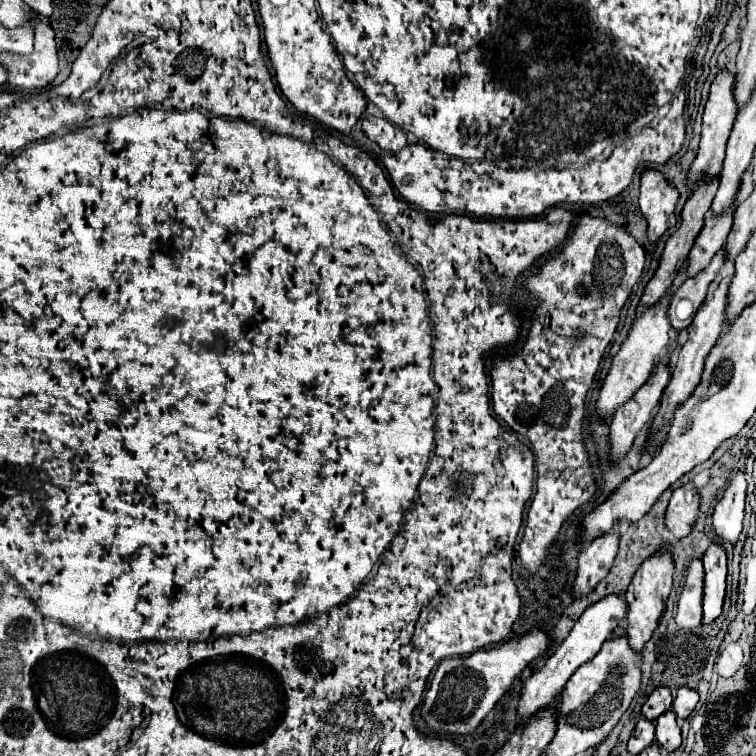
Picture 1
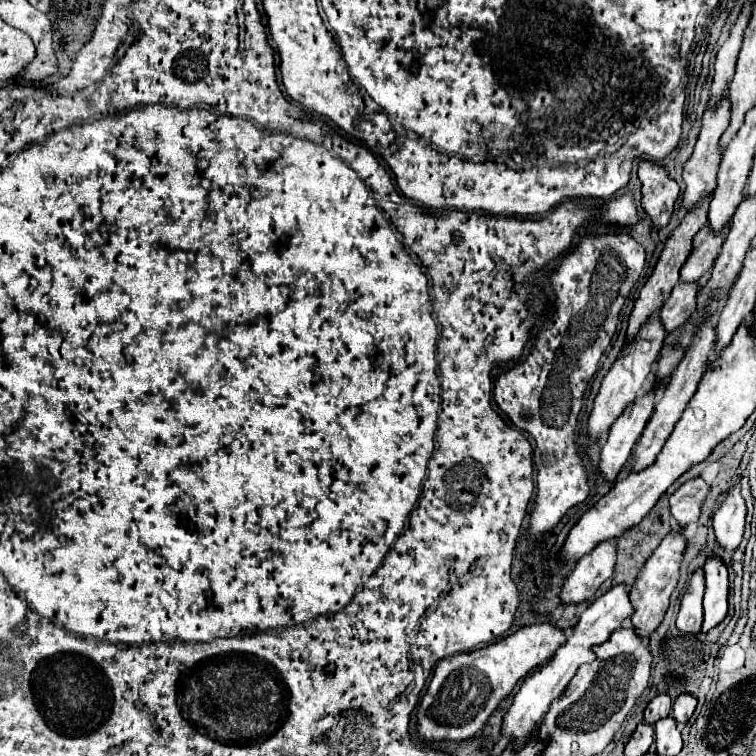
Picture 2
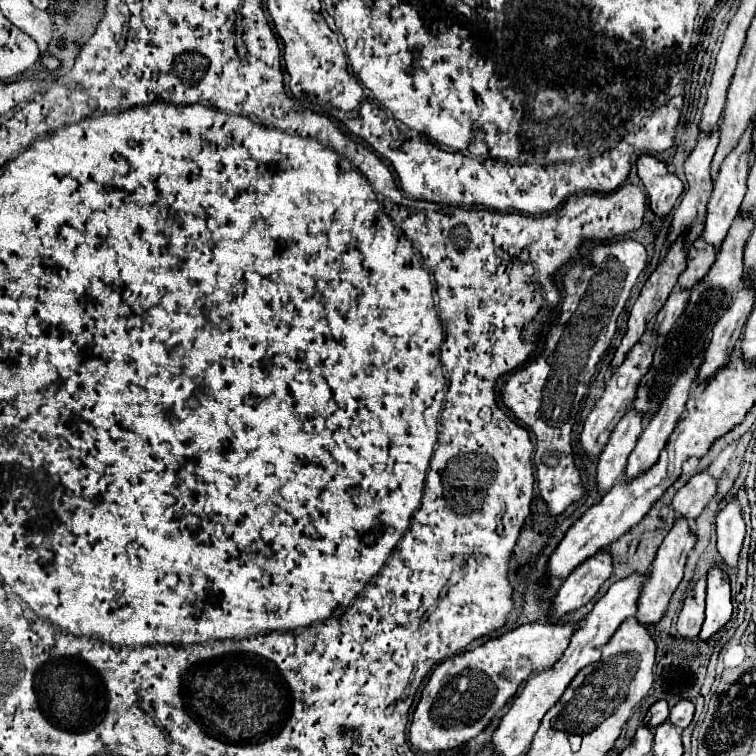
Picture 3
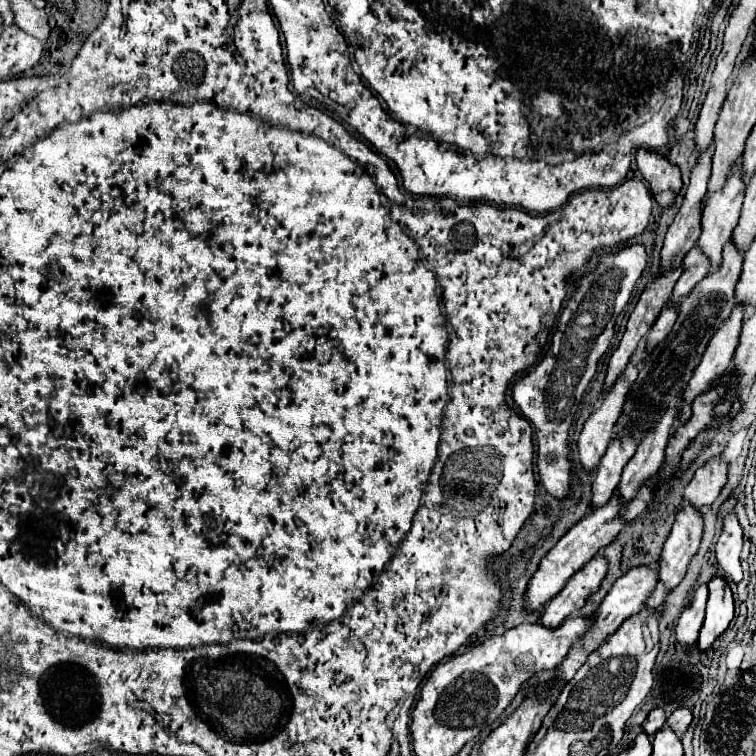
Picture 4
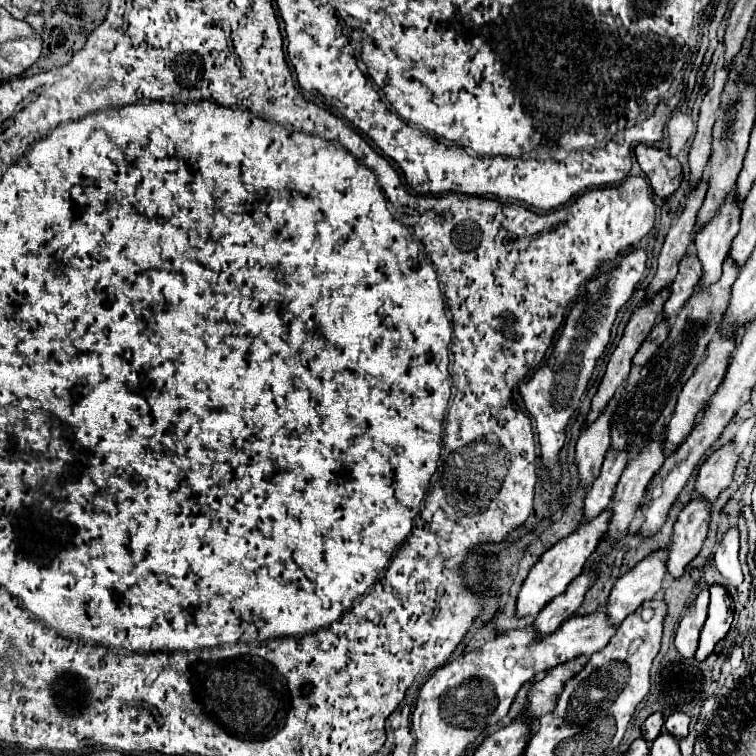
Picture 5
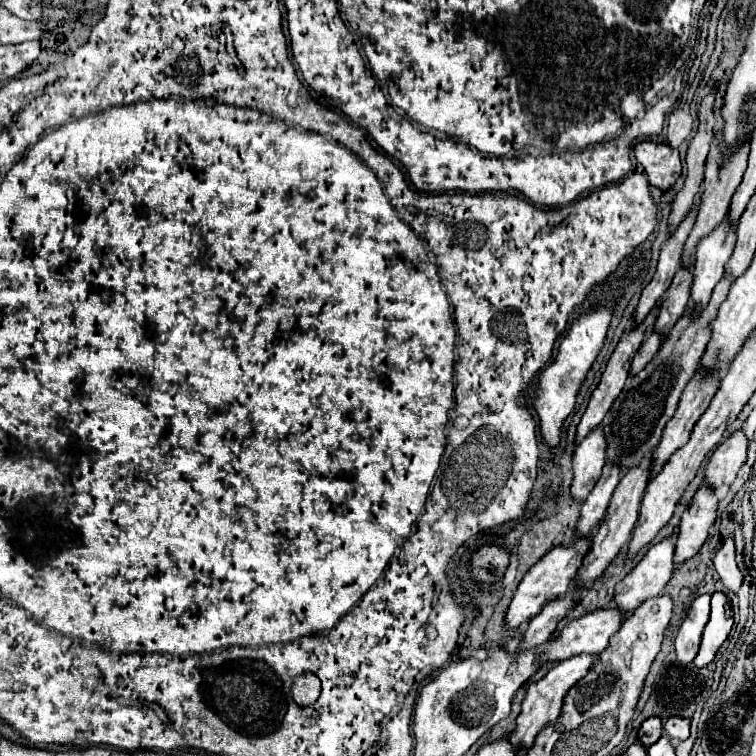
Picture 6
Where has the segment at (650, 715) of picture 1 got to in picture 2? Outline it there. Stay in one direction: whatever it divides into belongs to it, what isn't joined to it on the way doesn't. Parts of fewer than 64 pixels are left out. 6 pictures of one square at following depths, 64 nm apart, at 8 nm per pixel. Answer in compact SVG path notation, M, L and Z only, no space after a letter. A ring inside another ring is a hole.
M660 694L656 696L644 710L644 722L648 724L656 724L658 720L662 718L668 718L672 712L672 702L670 702L670 696L666 694Z

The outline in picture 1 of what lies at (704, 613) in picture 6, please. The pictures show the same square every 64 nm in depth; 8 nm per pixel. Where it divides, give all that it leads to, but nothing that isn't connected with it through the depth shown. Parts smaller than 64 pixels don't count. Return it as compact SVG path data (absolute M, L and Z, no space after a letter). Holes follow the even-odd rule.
M692 560L688 566L686 584L678 600L676 624L680 628L692 630L702 624L702 586L704 586L702 560Z

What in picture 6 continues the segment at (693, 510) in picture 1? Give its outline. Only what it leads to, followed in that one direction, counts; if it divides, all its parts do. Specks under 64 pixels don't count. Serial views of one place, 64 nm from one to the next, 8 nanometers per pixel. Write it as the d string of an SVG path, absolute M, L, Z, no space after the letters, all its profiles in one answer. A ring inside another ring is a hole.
M738 428L736 432L732 432L732 436L722 442L708 466L706 466L706 482L708 486L712 488L718 488L718 486L730 486L738 474L738 470L746 464L746 458L748 458L748 444L750 444L750 438L744 434L744 428Z

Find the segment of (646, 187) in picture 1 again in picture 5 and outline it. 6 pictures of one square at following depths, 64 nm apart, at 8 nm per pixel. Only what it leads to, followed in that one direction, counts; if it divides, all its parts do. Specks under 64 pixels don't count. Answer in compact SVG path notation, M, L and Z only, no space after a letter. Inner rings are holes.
M638 144L634 152L640 168L650 180L652 190L662 198L668 198L682 182L682 168L678 158L670 156L662 148L646 144Z

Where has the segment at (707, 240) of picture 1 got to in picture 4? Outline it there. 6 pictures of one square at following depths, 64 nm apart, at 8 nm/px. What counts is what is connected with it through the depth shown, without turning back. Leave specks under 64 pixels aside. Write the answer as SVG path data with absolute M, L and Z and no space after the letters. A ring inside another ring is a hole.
M694 246L688 254L686 254L686 258L684 258L684 262L682 262L682 276L678 278L678 282L676 282L676 286L674 286L674 292L672 292L672 298L670 298L670 302L674 302L674 304L680 304L680 300L682 298L686 298L690 292L692 292L692 288L710 272L710 262L706 260L706 256L700 252L700 248L698 246Z

